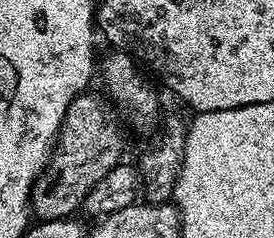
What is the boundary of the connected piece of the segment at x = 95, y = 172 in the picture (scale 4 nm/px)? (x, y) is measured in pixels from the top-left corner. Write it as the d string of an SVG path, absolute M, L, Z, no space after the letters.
M90 93L79 94L64 112L61 131L50 152L50 161L40 172L30 193L30 209L35 219L47 222L77 215L88 192L92 192L98 181L123 161L122 149L126 146L126 138L114 119L115 111L105 97L97 98Z

